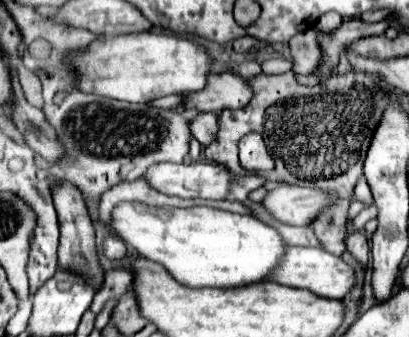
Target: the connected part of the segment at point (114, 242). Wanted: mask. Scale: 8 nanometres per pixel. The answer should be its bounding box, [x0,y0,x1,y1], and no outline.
[103,236,127,260]

